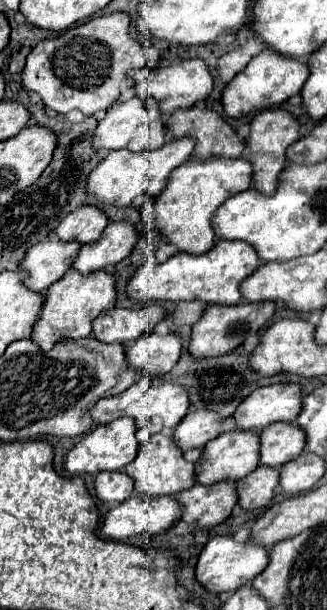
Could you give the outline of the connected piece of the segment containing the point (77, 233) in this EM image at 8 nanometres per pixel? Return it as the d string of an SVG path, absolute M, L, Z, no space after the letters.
M84 204L72 210L56 228L56 234L60 240L78 240L82 244L94 242L102 236L104 228L108 224L106 214L94 206L94 204Z

